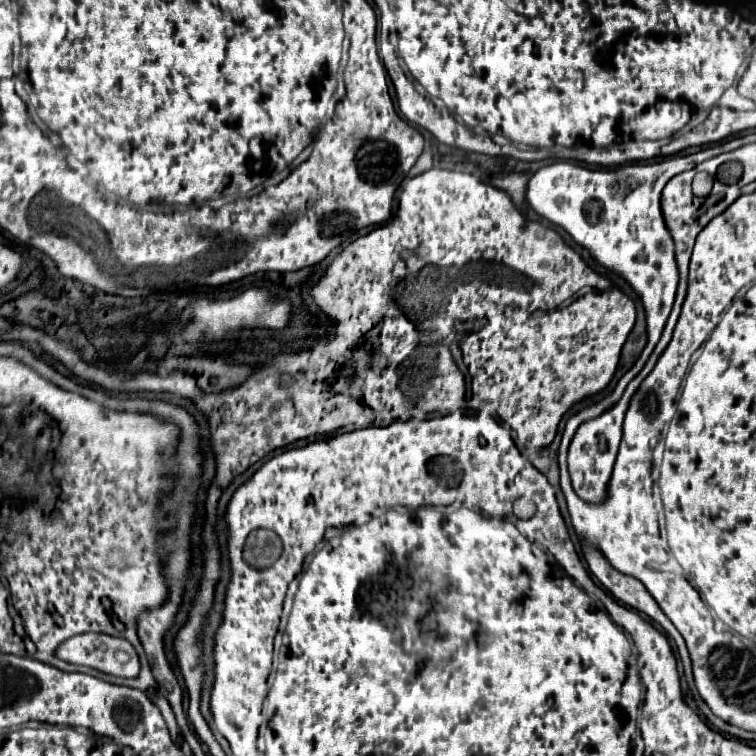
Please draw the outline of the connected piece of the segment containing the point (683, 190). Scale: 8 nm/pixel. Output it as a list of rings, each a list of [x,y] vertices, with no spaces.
[[[723,154],[721,156],[715,156],[711,160],[705,160],[701,162],[695,170],[689,170],[689,172],[683,172],[675,178],[671,178],[671,182],[667,182],[665,186],[665,192],[663,192],[663,210],[665,210],[665,222],[667,222],[667,228],[671,230],[671,236],[675,240],[675,256],[677,256],[677,262],[679,262],[679,270],[683,274],[683,286],[687,286],[687,276],[689,276],[689,262],[691,262],[691,252],[693,252],[693,246],[695,246],[695,238],[697,234],[717,216],[721,214],[731,202],[737,200],[739,196],[739,186],[725,186],[721,182],[715,182],[711,194],[707,198],[697,198],[693,196],[691,192],[691,182],[693,182],[693,176],[703,170],[703,172],[709,172],[709,174],[715,174],[717,168],[721,166],[721,160],[723,160]]]

